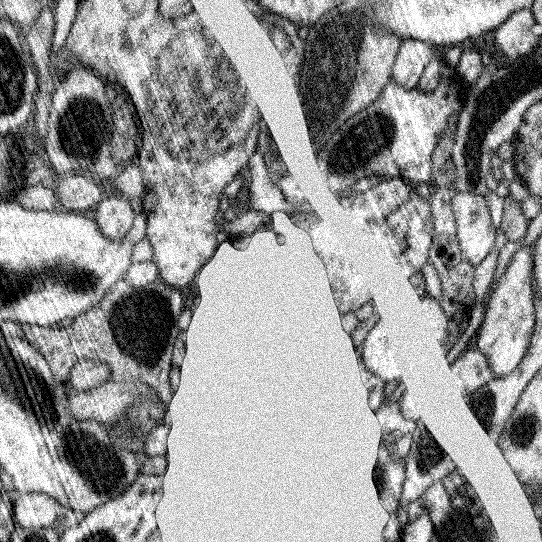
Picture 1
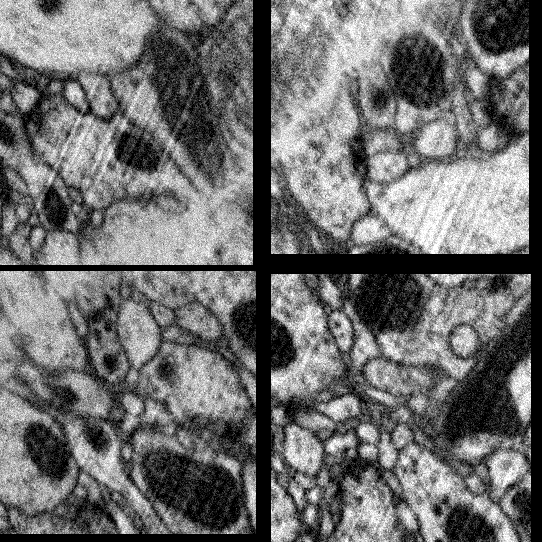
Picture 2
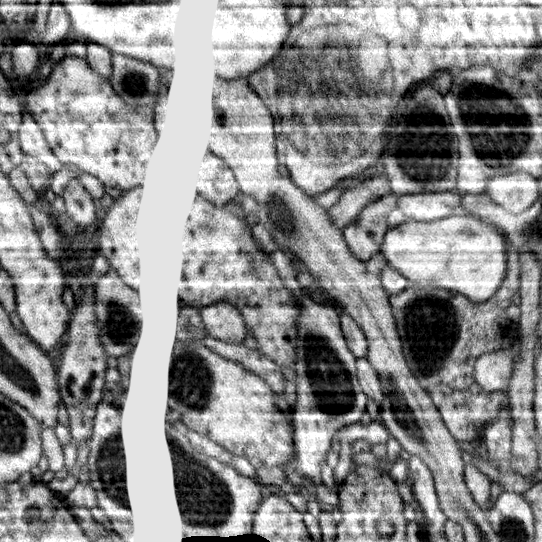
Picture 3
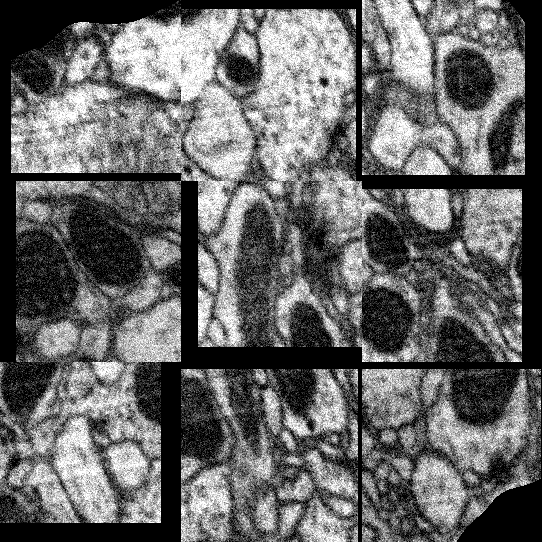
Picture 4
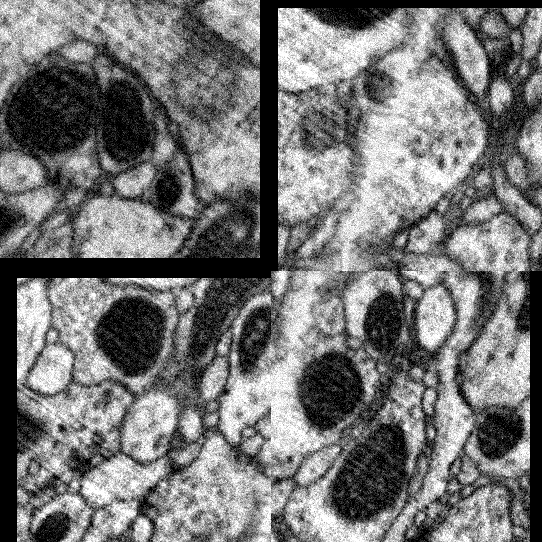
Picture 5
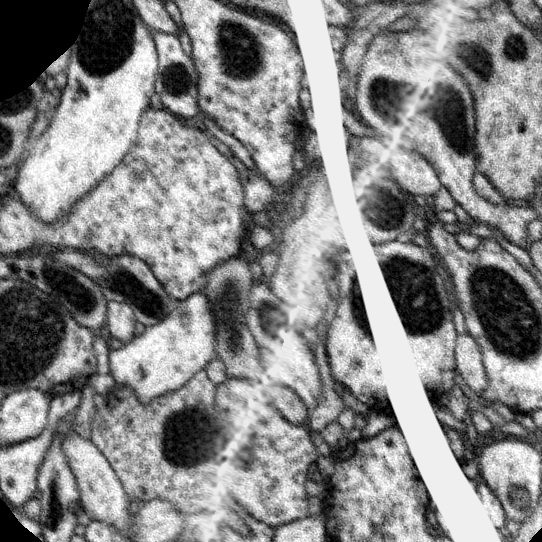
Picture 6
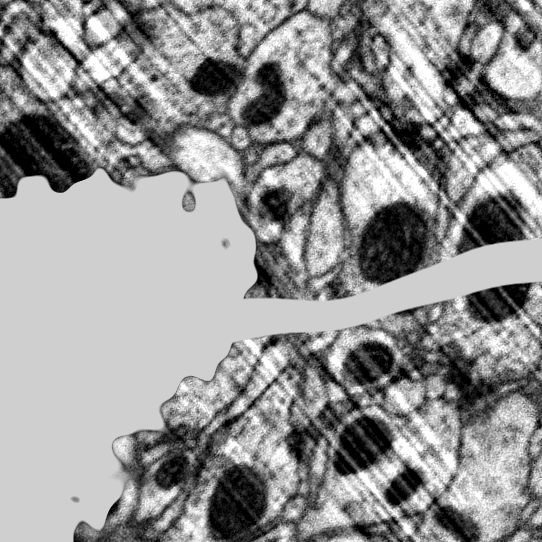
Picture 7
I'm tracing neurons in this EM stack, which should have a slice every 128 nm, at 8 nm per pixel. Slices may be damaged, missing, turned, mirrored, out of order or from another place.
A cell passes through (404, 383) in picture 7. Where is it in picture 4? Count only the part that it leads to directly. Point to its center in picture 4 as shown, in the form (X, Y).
(427, 194)

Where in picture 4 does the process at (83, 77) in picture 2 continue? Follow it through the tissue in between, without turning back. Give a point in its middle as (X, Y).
(238, 69)

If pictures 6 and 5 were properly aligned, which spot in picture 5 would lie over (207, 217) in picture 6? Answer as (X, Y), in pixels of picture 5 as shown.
(287, 199)

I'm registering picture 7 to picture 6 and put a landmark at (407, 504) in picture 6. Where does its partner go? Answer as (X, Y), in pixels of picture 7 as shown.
(443, 44)

